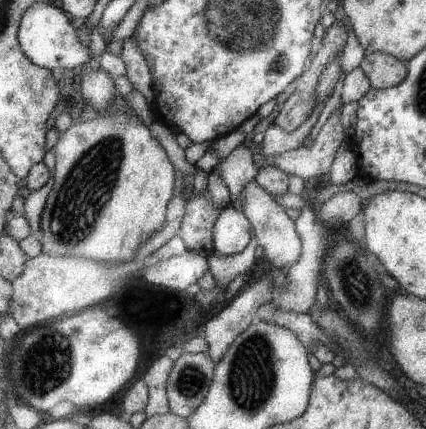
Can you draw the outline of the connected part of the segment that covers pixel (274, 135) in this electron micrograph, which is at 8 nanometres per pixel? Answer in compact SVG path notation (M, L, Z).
M324 102L316 104L307 119L291 132L285 132L279 126L271 124L263 132L263 139L260 143L262 148L259 153L263 156L275 156L275 154L302 147L302 143L309 134L311 127L318 119L323 105Z

